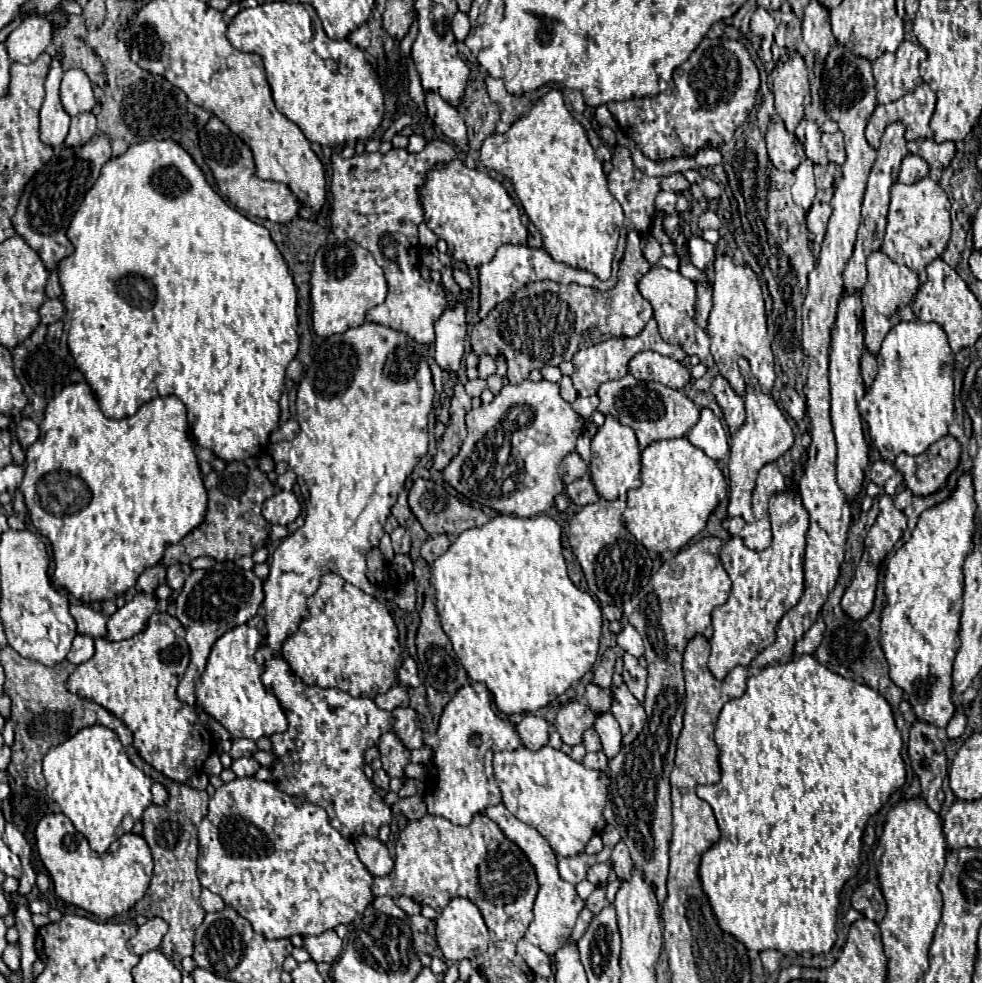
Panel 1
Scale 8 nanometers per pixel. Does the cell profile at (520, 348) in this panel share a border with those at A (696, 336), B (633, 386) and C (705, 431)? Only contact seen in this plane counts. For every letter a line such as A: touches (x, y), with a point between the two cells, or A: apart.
A: touches (641, 293)
B: apart
C: apart

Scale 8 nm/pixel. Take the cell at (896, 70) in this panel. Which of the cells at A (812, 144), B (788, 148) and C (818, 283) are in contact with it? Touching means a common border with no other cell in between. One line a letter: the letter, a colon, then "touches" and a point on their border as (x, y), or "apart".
A: apart
B: apart
C: touches (874, 82)

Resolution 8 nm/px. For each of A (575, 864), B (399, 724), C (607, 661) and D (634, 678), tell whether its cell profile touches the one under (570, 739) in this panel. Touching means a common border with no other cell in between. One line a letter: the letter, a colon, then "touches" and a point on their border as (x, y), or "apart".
A: apart
B: apart
C: apart
D: apart

